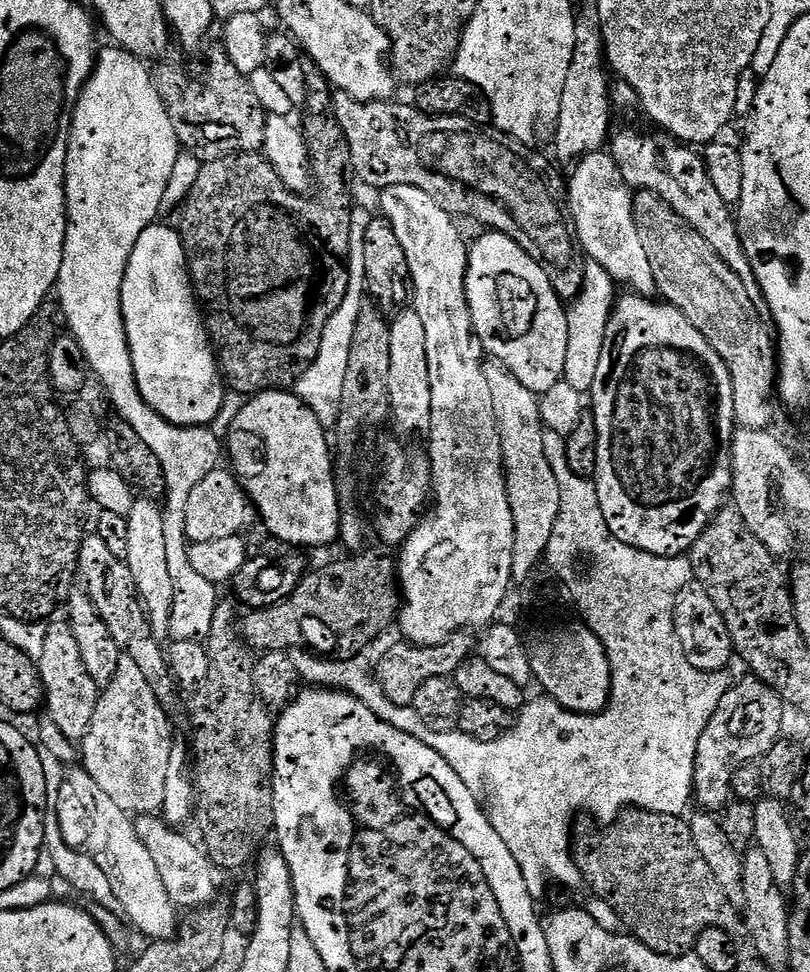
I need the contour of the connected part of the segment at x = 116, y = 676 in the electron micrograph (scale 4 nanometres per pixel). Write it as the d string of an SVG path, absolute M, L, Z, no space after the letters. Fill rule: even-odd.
M125 654L119 659L111 679L99 693L92 721L82 741L82 767L118 810L142 817L161 811L163 788L170 779L170 772L164 765L168 760L168 748L164 745L165 709L152 693L145 674L138 670L138 663Z

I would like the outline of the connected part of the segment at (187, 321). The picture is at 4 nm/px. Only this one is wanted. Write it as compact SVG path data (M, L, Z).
M151 224L128 258L120 290L121 317L141 398L178 427L205 427L224 408L226 385L192 291L184 243L175 227Z

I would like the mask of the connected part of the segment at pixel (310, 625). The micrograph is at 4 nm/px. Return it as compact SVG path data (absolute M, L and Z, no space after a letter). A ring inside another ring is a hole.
M361 551L352 554L349 560L336 560L329 568L320 568L317 572L301 575L296 589L269 608L258 608L247 613L244 625L239 625L239 634L243 641L257 653L280 652L287 644L296 644L300 636L309 644L311 651L320 658L346 659L359 656L365 651L371 640L376 640L388 627L393 627L398 616L398 572L394 560L388 556L379 556L376 552Z

